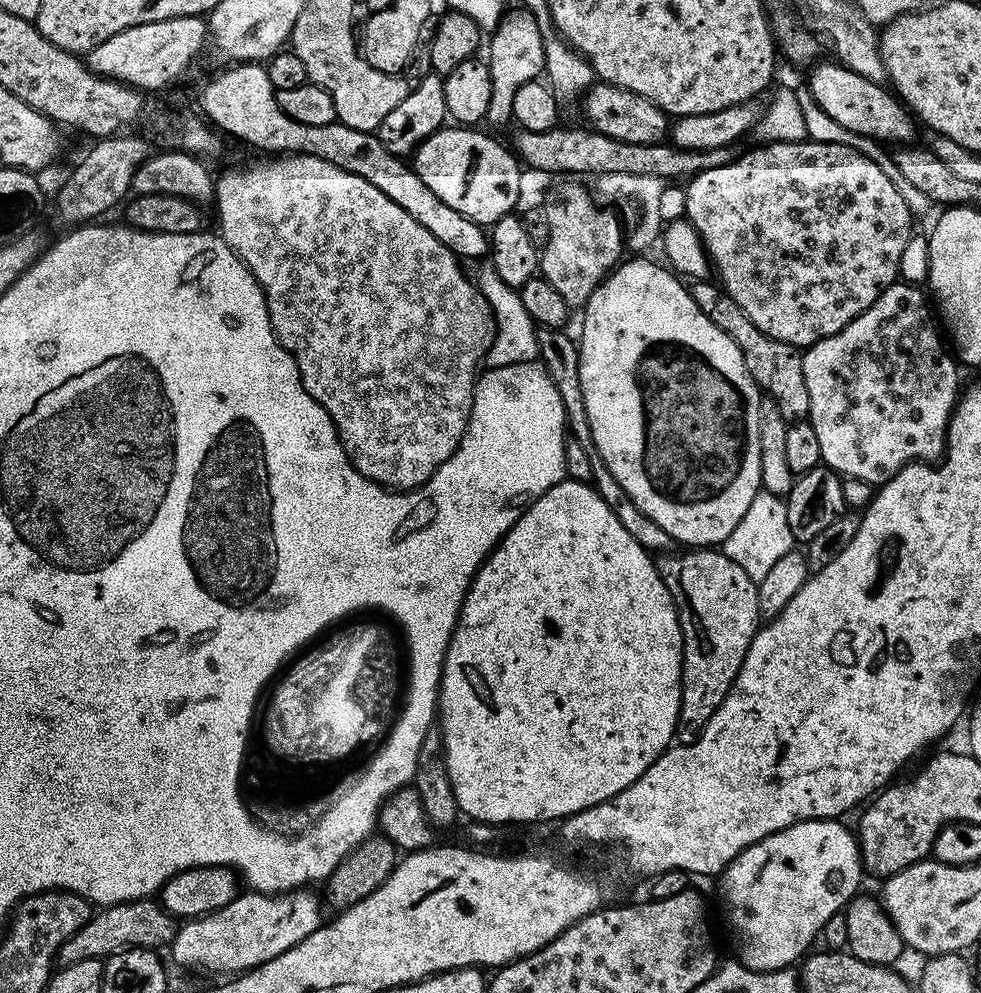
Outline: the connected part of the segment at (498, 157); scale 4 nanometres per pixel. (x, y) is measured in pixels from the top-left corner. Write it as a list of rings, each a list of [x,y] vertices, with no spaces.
[[[445,126],[419,144],[414,153],[418,178],[446,202],[446,206],[466,214],[474,222],[491,226],[509,215],[520,200],[522,164],[498,141],[472,126]]]

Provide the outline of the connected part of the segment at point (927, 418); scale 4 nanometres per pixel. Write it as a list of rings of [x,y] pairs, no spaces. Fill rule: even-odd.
[[[905,282],[892,284],[861,316],[851,320],[842,330],[838,330],[838,334],[830,334],[811,348],[803,349],[802,370],[806,374],[806,390],[810,394],[810,423],[814,426],[814,434],[818,434],[818,447],[822,449],[822,464],[823,467],[833,468],[835,472],[839,472],[841,477],[858,478],[873,486],[879,486],[894,478],[894,474],[898,474],[910,462],[936,462],[946,451],[948,421],[952,419],[952,409],[955,408],[958,393],[961,391],[960,376],[956,373],[958,360],[950,351],[946,340],[944,345],[944,340],[936,329],[936,320],[932,317],[933,305],[929,297],[927,295],[924,297],[920,291],[921,289],[914,284]]]

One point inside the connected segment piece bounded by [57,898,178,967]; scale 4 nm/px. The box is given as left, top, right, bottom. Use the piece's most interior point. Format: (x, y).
(144, 923)

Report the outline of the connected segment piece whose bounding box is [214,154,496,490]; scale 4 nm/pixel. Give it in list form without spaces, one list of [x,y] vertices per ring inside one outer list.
[[[280,154],[275,158],[260,158],[257,164],[245,168],[232,168],[224,172],[214,184],[214,205],[220,215],[219,235],[234,250],[234,254],[254,274],[258,286],[264,291],[270,322],[278,342],[294,358],[302,382],[309,394],[330,414],[342,446],[357,470],[375,484],[393,490],[423,488],[433,474],[450,458],[462,442],[470,422],[478,369],[494,342],[496,326],[491,306],[477,285],[460,269],[461,261],[422,222],[414,222],[398,202],[390,202],[378,186],[370,186],[366,178],[338,170],[322,158],[299,154]]]

